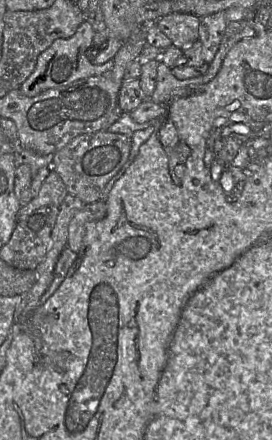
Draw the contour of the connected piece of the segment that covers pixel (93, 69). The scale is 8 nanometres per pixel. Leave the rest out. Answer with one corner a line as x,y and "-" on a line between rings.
88,21
82,22
76,33
69,39
57,39
39,57
32,74
19,88
28,97
34,97
46,90
67,86
77,80
102,75
114,66
114,59
104,64
93,64
87,57
87,51
93,44
94,31

